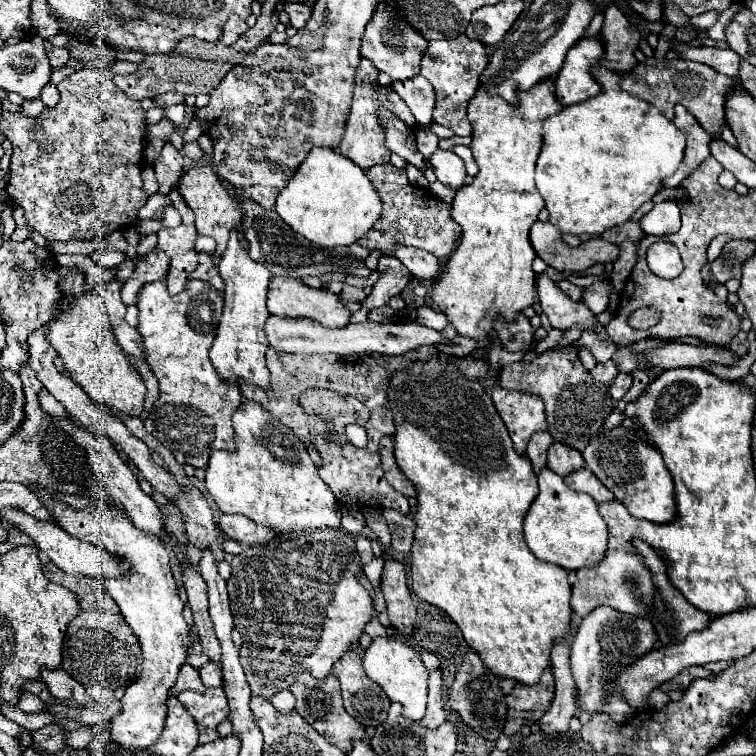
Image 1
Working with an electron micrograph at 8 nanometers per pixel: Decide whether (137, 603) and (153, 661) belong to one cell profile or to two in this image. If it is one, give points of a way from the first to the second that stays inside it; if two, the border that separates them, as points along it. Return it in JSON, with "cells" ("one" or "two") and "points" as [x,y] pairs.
{"cells":"one","points":[[149,632]]}

